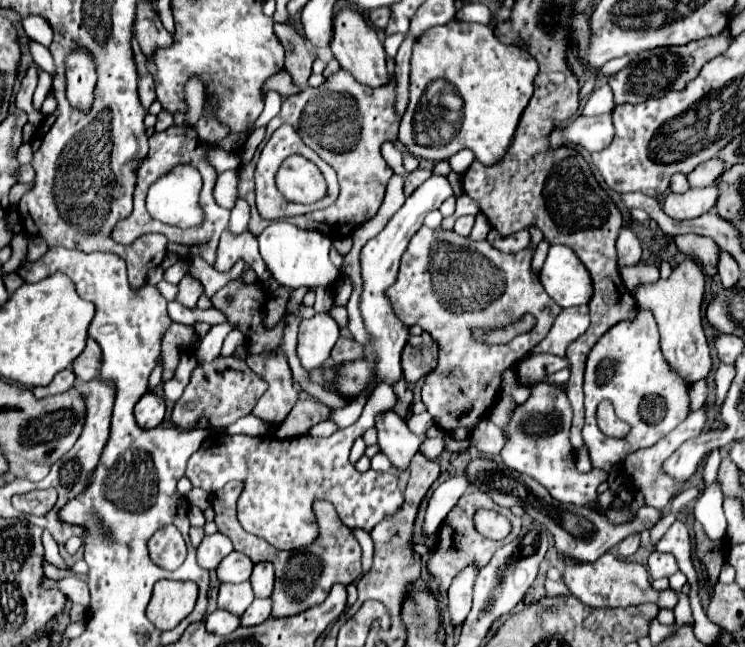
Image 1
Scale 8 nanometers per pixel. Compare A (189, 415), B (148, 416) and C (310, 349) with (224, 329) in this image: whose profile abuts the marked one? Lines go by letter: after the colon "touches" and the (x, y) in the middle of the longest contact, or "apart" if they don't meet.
A: touches (210, 360)
B: apart
C: apart

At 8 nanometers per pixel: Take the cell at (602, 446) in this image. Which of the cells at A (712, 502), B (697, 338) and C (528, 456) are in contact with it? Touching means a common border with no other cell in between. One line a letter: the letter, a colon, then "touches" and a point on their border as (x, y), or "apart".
A: apart
B: touches (659, 343)
C: touches (601, 468)

